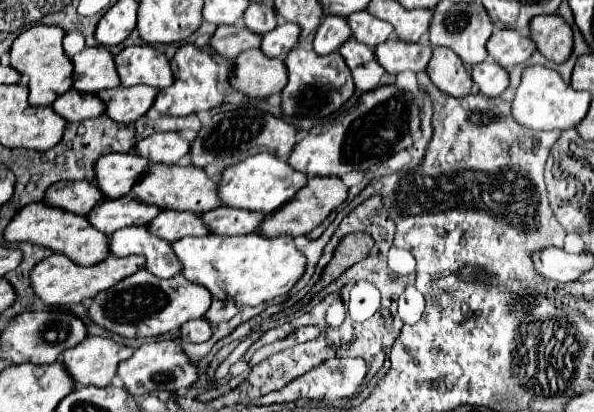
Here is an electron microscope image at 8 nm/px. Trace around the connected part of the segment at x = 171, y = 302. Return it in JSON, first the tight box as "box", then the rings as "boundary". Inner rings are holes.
{"box":[89,271,211,339],"boundary":[[[141,271],[125,281],[119,281],[113,289],[99,293],[89,305],[89,317],[111,333],[135,339],[135,337],[159,337],[169,331],[181,329],[185,321],[201,319],[211,307],[211,295],[203,285],[187,281],[183,275],[173,279],[159,279],[153,273]]]}

